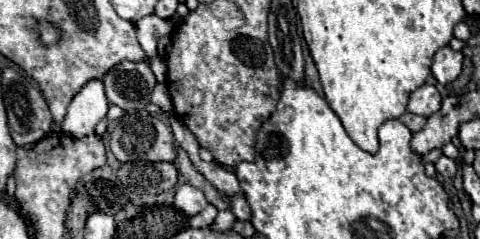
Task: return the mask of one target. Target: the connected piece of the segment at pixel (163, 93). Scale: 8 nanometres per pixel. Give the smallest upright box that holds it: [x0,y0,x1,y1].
[150,84,172,114]

